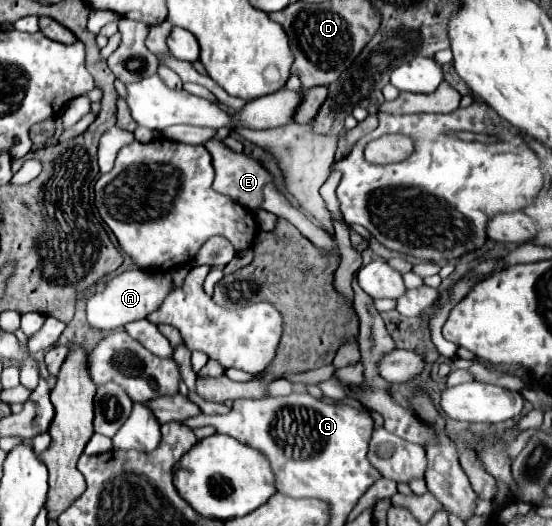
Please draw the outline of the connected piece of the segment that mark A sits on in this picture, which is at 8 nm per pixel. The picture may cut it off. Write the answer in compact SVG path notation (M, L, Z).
M135 269L125 271L121 275L115 275L107 281L105 289L101 293L95 293L87 301L87 321L95 329L113 331L117 327L123 327L131 321L145 319L149 313L153 313L165 299L165 295L173 289L171 273L157 271L157 269Z

